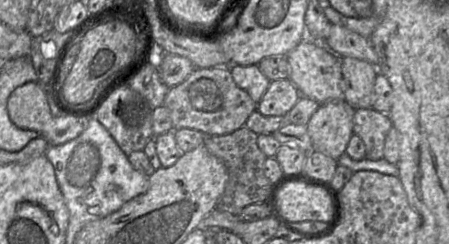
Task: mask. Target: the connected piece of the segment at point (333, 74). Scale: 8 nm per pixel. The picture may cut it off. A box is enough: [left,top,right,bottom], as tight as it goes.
[286,38,344,104]

